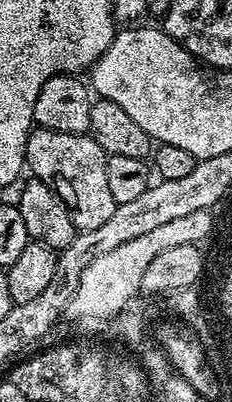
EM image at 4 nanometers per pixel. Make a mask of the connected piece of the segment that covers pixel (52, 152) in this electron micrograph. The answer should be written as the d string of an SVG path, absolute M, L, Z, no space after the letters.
M37 127L29 132L25 161L28 170L42 179L67 205L78 232L99 229L115 213L118 203L111 197L107 185L107 156L92 135L59 133L46 127Z

